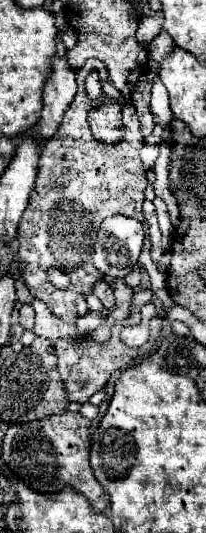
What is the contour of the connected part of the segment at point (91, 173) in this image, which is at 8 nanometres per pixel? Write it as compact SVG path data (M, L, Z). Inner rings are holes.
M104 84L104 92L110 94L122 106L124 140L116 144L104 144L90 136L90 126L84 116L86 106L96 105L86 94L76 95L56 134L44 144L38 162L38 178L34 192L30 196L28 208L22 214L18 228L18 254L24 282L28 284L32 296L44 300L50 310L66 322L76 322L76 298L80 294L90 294L92 286L102 278L102 274L92 266L92 248L100 222L112 214L126 214L144 220L142 202L146 190L146 168L140 162L140 148L144 144L140 122L130 100L124 100L114 86ZM54 266L70 276L70 286L66 292L58 292L46 278L46 270Z

